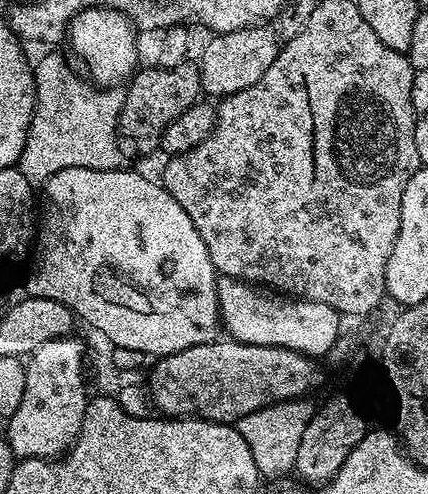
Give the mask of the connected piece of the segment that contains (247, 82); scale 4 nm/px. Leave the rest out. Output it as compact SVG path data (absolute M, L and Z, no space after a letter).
M269 24L248 26L235 32L213 34L210 42L201 50L201 89L206 95L224 96L234 94L243 88L251 88L271 68L279 49L277 34Z

